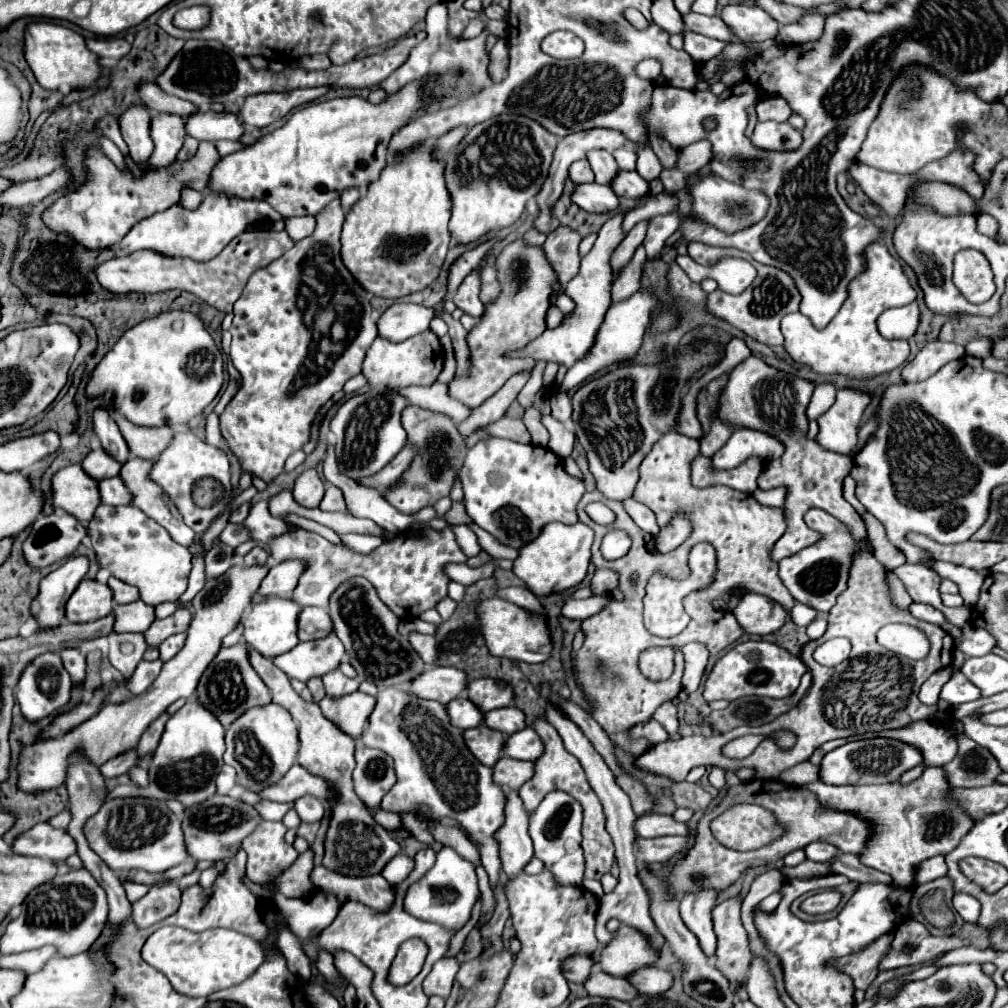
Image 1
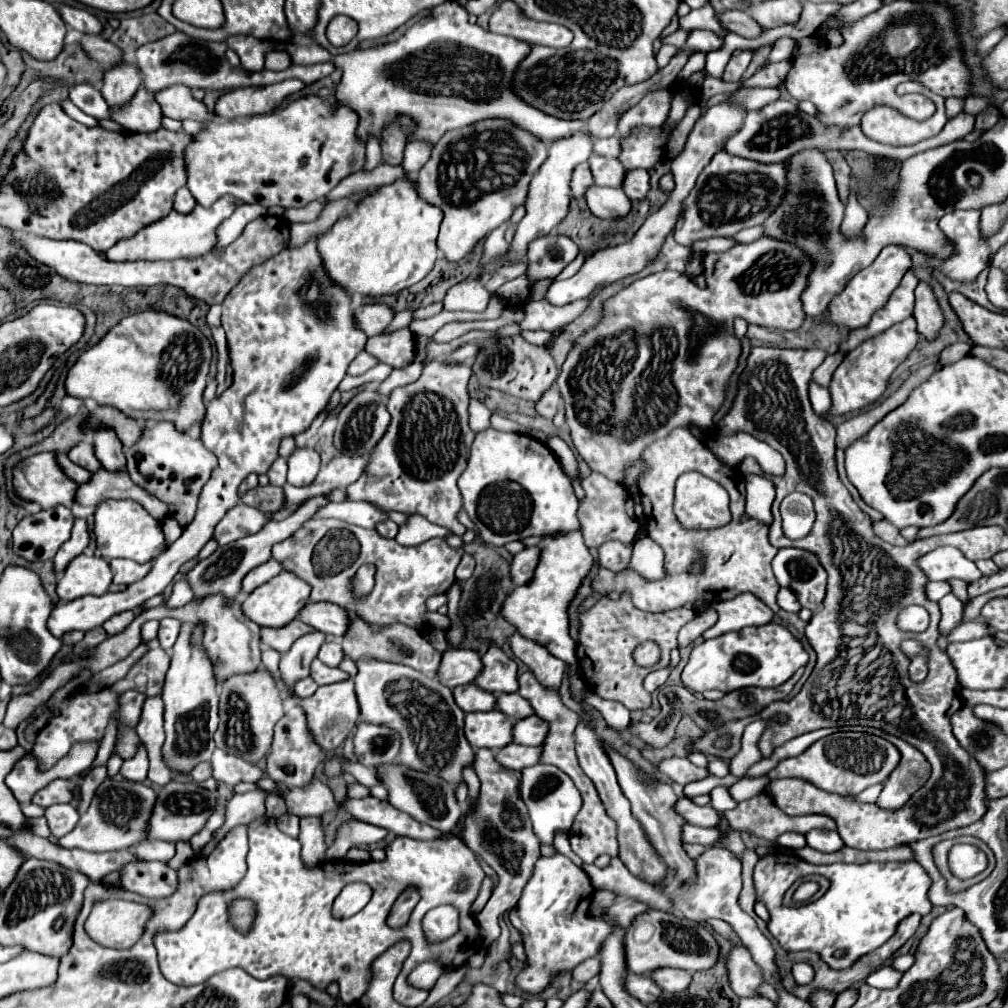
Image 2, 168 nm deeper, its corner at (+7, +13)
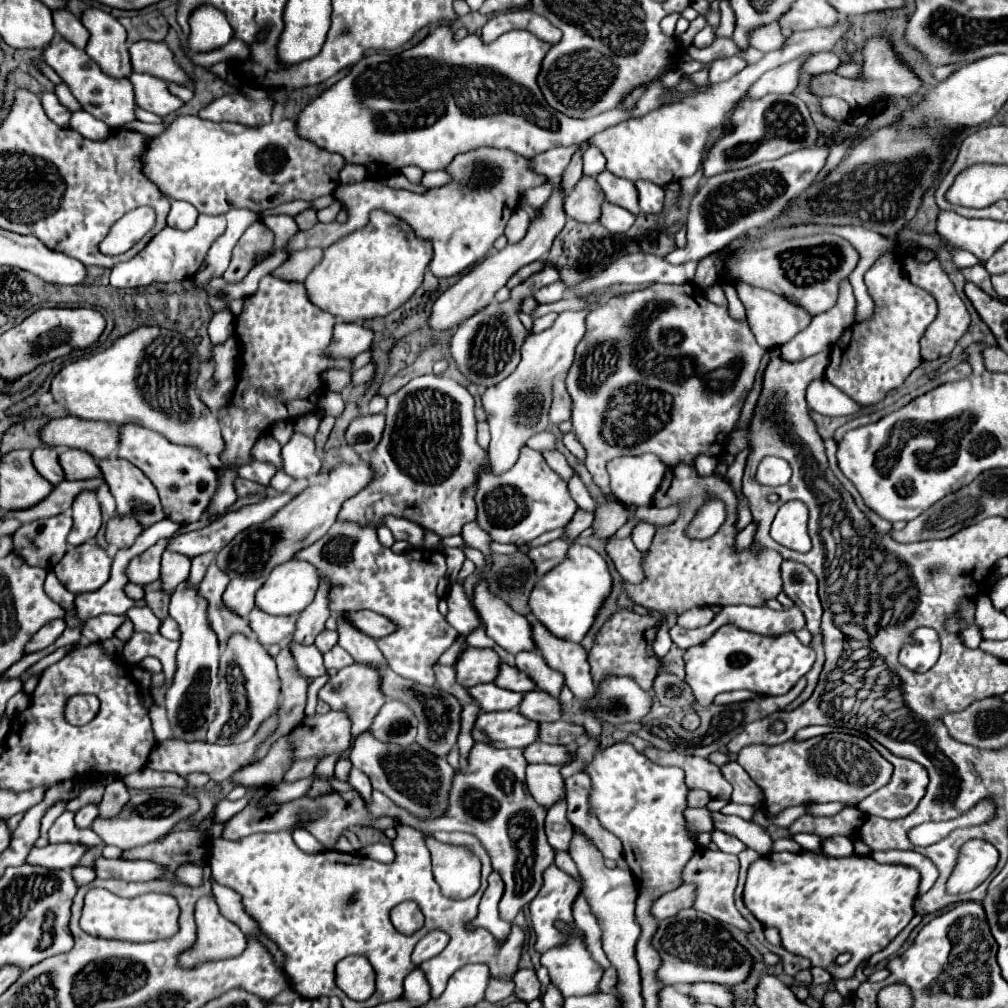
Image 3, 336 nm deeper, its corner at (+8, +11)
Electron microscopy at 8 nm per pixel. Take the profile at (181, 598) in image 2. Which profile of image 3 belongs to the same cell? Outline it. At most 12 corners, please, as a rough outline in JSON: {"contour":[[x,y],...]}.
{"contour":[[216,552],[192,558],[188,582],[198,584]]}

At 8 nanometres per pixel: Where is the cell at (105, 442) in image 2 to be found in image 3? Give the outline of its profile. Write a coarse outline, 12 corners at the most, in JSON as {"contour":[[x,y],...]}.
{"contour":[[100,460],[120,516],[144,530],[166,518],[154,484],[134,464]]}

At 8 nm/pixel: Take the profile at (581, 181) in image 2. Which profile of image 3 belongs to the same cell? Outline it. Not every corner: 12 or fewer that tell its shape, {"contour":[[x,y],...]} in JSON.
{"contour":[[582,178],[564,198],[572,220],[600,220],[606,196],[596,178]]}

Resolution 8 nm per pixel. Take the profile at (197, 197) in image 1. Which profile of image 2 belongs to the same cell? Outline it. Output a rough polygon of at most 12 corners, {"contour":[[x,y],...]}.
{"contour":[[183,186],[175,194],[177,212],[193,210],[197,202]]}

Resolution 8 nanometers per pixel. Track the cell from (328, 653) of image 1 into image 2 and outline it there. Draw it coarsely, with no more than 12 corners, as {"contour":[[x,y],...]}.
{"contour":[[293,620],[283,628],[261,628],[261,642],[285,654],[297,638],[313,632]]}

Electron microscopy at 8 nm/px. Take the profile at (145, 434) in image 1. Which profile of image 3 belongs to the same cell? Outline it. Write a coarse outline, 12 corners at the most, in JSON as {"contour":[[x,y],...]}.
{"contour":[[74,416],[40,430],[48,446],[104,460],[116,454],[118,426]]}

